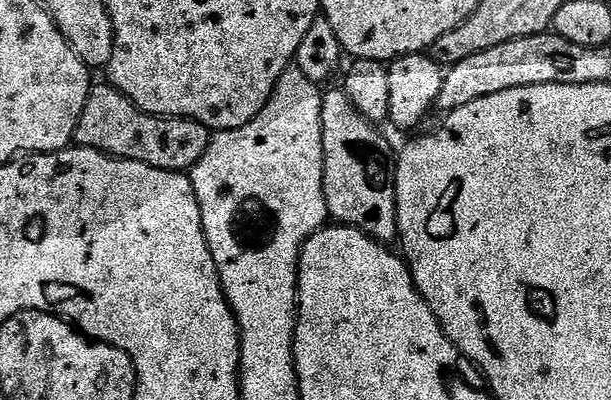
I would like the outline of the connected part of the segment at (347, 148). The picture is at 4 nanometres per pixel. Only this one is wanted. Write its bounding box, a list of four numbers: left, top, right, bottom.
[321,88,398,243]

